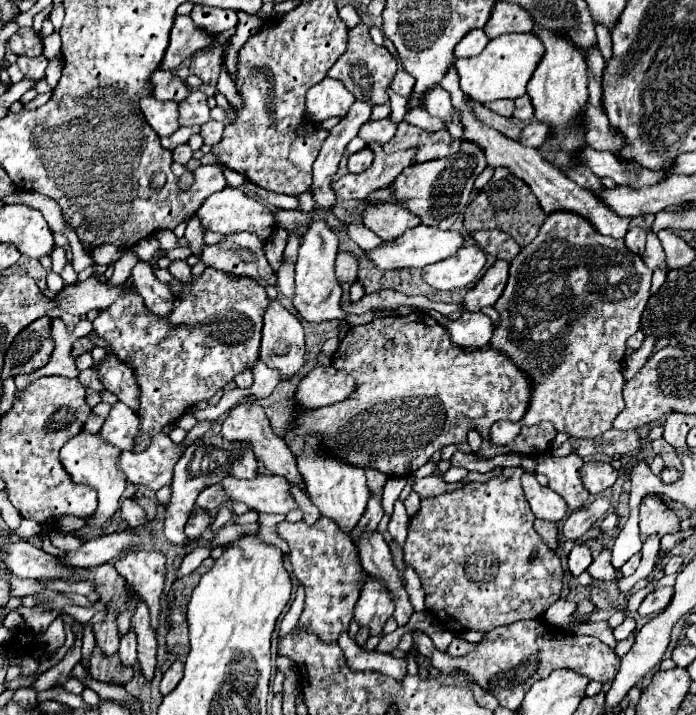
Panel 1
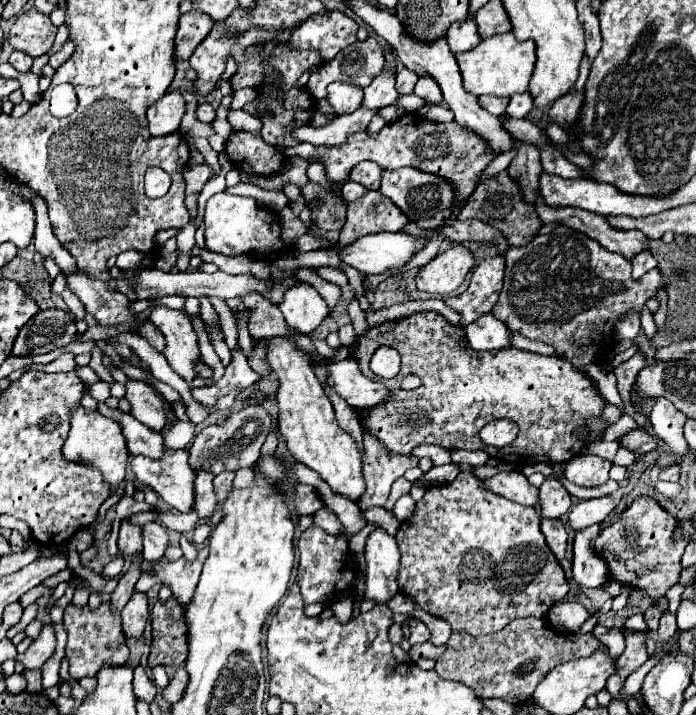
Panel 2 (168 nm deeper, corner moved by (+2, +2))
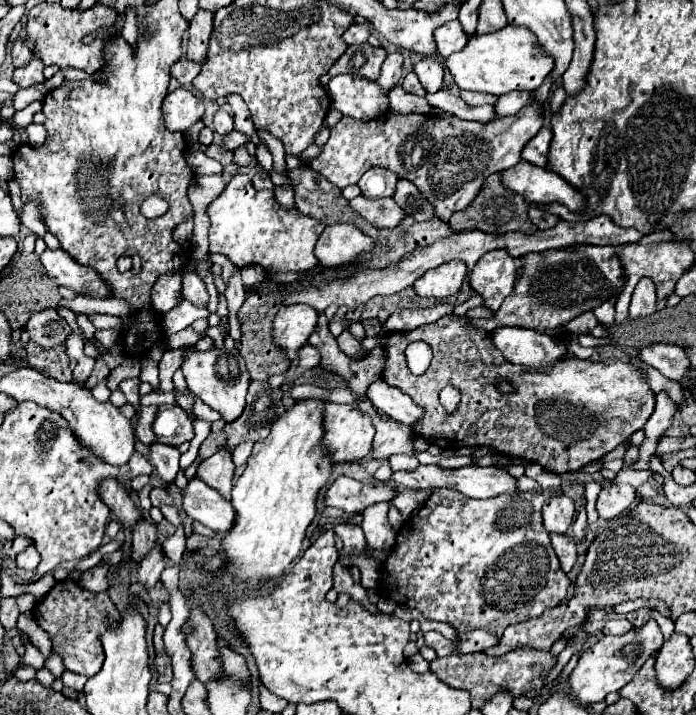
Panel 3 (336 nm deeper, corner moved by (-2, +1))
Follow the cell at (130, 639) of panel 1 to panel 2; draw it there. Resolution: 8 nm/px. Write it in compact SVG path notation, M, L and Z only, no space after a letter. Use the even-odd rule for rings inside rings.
M132 594L130 602L122 610L122 630L124 636L142 636L144 624L148 618L148 600L146 594Z

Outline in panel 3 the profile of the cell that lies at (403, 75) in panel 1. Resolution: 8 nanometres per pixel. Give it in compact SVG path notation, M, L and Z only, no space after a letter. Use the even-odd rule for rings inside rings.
M408 73L408 75L406 75L402 87L404 87L408 93L412 93L412 95L420 95L420 97L426 95L426 89L422 87L422 83L418 81L418 77L416 77L414 73Z

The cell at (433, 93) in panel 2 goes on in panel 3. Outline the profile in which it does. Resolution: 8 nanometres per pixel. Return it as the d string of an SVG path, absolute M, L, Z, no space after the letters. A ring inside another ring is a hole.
M422 57L416 65L414 65L414 73L418 75L420 83L424 85L424 89L428 93L440 91L442 89L442 77L444 77L444 69L442 65L432 59L432 57Z

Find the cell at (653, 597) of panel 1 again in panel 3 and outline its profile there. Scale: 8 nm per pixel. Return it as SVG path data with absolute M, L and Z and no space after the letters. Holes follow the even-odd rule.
M610 619L610 621L606 621L602 633L604 635L622 635L622 633L626 633L630 629L632 629L632 625L626 619Z

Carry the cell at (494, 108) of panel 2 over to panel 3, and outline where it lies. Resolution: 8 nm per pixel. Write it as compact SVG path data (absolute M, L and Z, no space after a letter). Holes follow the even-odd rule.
M460 91L458 93L468 105L486 105L486 103L490 103L490 105L494 105L496 103L496 99L498 97L494 97L494 95L486 95L486 93L472 93L472 91Z

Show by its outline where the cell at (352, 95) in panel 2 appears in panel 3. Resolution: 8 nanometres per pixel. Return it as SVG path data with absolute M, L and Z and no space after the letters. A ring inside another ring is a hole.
M338 75L326 85L332 107L354 119L376 119L388 111L388 91L358 75Z

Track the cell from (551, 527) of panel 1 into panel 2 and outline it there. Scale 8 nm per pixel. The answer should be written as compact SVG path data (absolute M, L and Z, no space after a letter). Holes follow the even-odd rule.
M542 518L542 534L546 536L546 542L550 546L550 550L554 552L554 556L558 560L564 558L566 554L566 542L568 542L568 534L564 530L562 520L554 520L554 518Z

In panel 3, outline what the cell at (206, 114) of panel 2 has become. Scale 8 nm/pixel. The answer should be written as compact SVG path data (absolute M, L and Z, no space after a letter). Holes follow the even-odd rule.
M220 109L216 115L214 115L214 131L218 135L226 135L234 129L234 121L230 117L230 113L226 113L224 109Z

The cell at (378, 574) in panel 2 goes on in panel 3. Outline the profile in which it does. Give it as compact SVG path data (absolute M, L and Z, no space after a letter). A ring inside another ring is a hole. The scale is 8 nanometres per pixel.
M376 503L362 513L362 529L372 549L390 549L396 543L396 533L388 523L390 503Z

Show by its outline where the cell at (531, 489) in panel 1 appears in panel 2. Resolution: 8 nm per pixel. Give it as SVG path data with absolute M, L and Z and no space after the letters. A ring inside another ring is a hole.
M514 470L514 472L502 472L496 474L488 480L484 480L484 486L508 500L514 500L522 506L530 506L530 508L538 508L540 500L538 500L538 488L532 486L528 482L528 478Z

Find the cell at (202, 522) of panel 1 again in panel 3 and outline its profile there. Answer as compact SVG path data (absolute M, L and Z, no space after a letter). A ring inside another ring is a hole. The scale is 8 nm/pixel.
M220 449L212 457L202 461L202 467L198 467L198 479L214 487L222 497L230 499L232 489L232 477L234 477L234 463L228 449Z

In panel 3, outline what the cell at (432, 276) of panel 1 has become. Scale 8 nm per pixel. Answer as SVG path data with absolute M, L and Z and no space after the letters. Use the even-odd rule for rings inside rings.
M450 261L426 271L422 277L414 281L412 287L418 297L444 299L460 291L460 285L466 279L466 275L468 275L468 269L462 261Z

